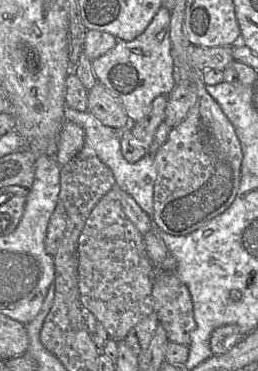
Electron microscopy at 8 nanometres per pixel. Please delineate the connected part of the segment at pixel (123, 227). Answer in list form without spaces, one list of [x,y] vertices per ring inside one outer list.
[[[114,187],[109,190],[93,207],[79,234],[77,244],[77,283],[81,306],[83,309],[90,311],[95,316],[96,320],[103,325],[109,338],[115,340],[124,339],[131,328],[133,328],[137,323],[153,312],[152,288],[153,280],[157,274],[157,271],[147,256],[142,236],[143,235],[139,233],[133,223],[125,215],[119,200],[118,193]]]

